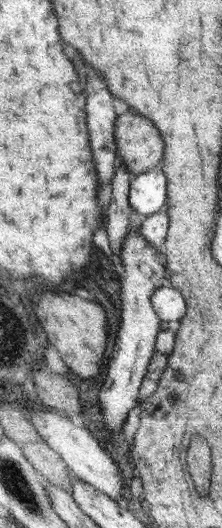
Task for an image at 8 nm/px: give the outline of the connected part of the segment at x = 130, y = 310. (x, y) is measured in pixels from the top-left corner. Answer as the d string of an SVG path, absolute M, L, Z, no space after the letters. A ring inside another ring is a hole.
M135 216L134 225L124 242L122 257L124 259L124 275L122 275L122 312L121 326L116 336L112 359L108 361L106 379L100 391L100 412L104 425L112 433L120 433L130 411L139 403L138 395L147 376L149 364L156 352L157 337L162 331L162 319L156 313L152 303L154 292L164 285L169 277L165 265L158 261L160 249L150 245L140 233L141 221L144 218Z

